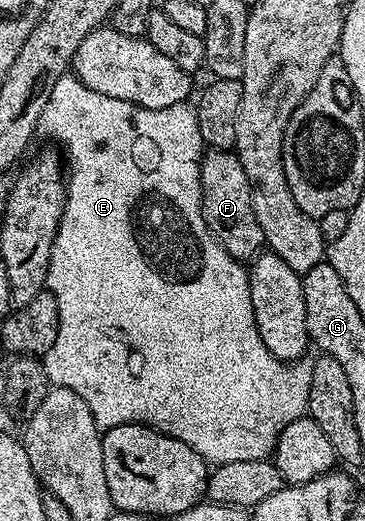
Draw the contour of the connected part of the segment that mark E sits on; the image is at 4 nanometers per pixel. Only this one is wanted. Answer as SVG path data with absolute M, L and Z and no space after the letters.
M70 72L56 80L56 88L52 88L52 96L48 96L48 104L38 121L38 128L43 135L46 133L48 137L55 138L66 149L70 170L68 166L68 177L65 179L66 203L46 273L46 290L56 300L58 309L58 331L56 344L48 348L41 364L47 383L51 387L59 386L76 392L76 396L88 404L88 412L92 412L96 424L103 431L120 424L150 426L176 440L184 440L184 444L188 444L188 448L192 448L192 452L199 454L211 467L236 464L236 460L269 459L273 455L274 445L278 443L278 437L288 428L288 424L307 413L312 365L306 360L282 362L272 356L272 352L264 348L264 340L260 340L252 312L247 267L239 259L224 252L224 248L210 235L204 224L200 184L204 143L200 136L197 109L190 108L187 114L186 109L185 105L181 105L149 110L128 100L100 96L100 92L92 92L92 88L85 86Z

